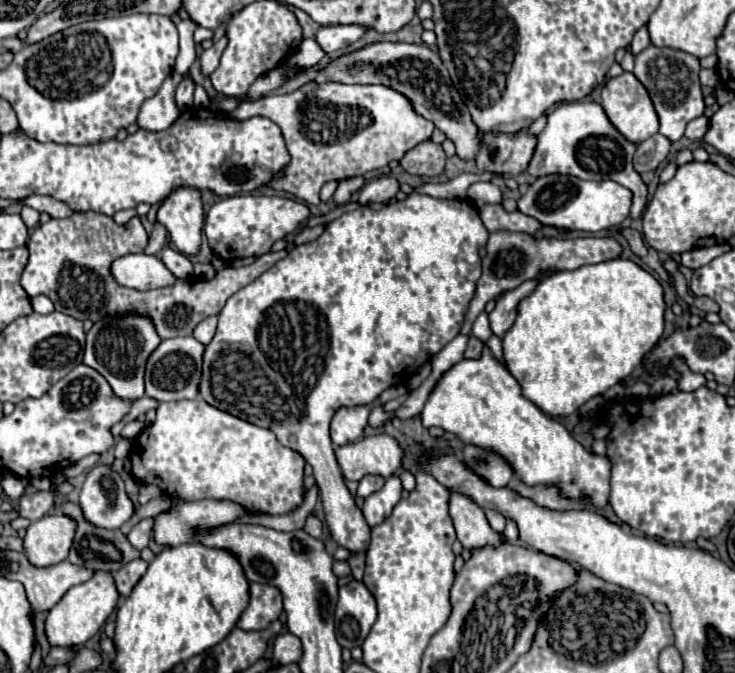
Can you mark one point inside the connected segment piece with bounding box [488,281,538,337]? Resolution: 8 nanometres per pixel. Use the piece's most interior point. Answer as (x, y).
(501, 319)

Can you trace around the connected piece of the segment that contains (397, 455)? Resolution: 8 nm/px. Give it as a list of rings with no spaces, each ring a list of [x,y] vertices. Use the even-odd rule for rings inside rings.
[[[386,435],[366,437],[364,441],[350,443],[336,449],[336,459],[342,469],[342,475],[350,481],[360,481],[364,475],[394,475],[404,463],[402,445]]]

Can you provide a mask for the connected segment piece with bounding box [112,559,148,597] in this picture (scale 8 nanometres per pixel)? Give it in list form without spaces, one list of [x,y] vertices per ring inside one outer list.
[[[134,559],[132,563],[126,563],[120,571],[112,573],[112,577],[114,577],[114,581],[116,581],[116,589],[118,589],[118,593],[120,593],[122,597],[128,597],[128,595],[130,595],[132,587],[134,587],[134,585],[140,581],[140,577],[146,573],[146,567],[148,567],[146,561]]]

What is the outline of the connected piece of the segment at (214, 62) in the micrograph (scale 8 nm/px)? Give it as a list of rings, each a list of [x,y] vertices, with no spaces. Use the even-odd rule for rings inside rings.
[[[224,35],[222,39],[218,39],[210,49],[206,49],[200,57],[200,63],[202,63],[202,73],[204,75],[210,75],[216,67],[218,67],[218,61],[220,61],[220,55],[224,51],[224,47],[228,45],[228,37]]]

